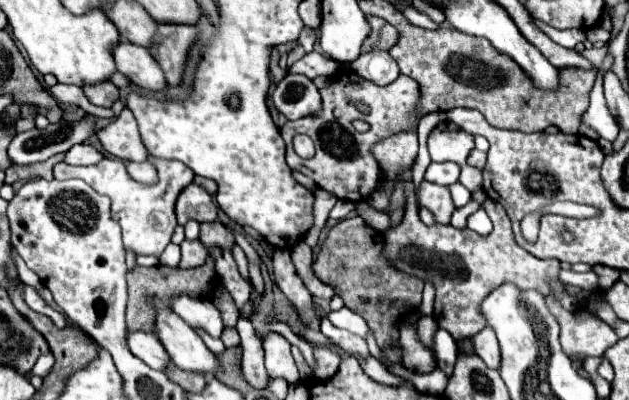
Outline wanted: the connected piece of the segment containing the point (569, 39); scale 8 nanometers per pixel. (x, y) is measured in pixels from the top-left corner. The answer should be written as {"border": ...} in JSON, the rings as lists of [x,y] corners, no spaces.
{"border":[[[533,18],[534,23],[541,29],[554,43],[566,47],[566,49],[574,49],[578,43],[582,42],[586,48],[590,49],[593,44],[586,39],[586,34],[583,29],[566,29],[566,31],[558,31],[542,21]]]}

